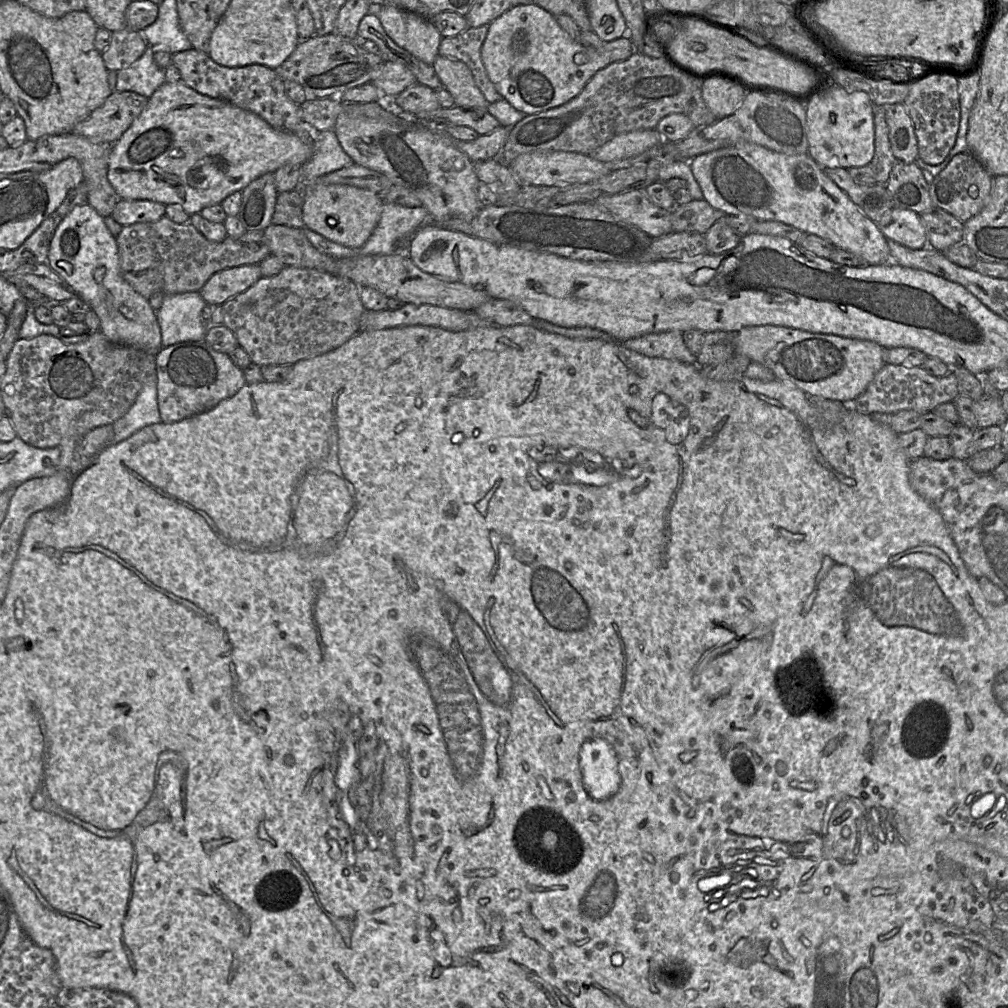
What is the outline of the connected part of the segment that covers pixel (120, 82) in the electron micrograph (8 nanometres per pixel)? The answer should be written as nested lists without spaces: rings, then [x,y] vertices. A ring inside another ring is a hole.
[[[148,46],[140,59],[118,71],[115,91],[131,91],[149,98],[165,82],[166,70],[155,63],[154,47]]]

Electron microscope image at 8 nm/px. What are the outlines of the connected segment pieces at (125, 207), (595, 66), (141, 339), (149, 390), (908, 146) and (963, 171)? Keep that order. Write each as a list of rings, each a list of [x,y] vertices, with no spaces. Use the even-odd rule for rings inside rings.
[[[121,199],[111,217],[127,226],[141,222],[153,222],[166,215],[166,205],[151,200],[125,200]]]
[[[536,3],[516,4],[488,24],[488,32],[481,49],[481,58],[490,81],[514,108],[526,115],[560,106],[576,97],[600,69],[622,61],[634,52],[628,36],[606,42],[601,48],[586,48],[572,39],[558,24],[556,17]]]
[[[88,203],[77,205],[58,224],[51,240],[47,264],[65,280],[100,318],[100,331],[113,343],[157,355],[162,347],[161,328],[149,300],[122,277],[116,237]]]
[[[155,373],[145,381],[127,413],[112,423],[113,438],[108,445],[117,444],[140,429],[160,422],[157,400],[157,374]]]
[[[903,103],[885,107],[889,128],[889,140],[893,155],[904,163],[912,163],[918,157],[918,141],[910,115]]]
[[[969,151],[955,155],[930,184],[929,193],[935,208],[944,210],[962,223],[977,215],[986,205],[992,187],[992,176]]]

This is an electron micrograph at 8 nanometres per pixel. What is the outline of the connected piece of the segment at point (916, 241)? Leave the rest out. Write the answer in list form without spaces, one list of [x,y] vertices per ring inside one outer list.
[[[893,207],[876,223],[887,240],[893,240],[910,249],[927,246],[924,224],[913,210]]]

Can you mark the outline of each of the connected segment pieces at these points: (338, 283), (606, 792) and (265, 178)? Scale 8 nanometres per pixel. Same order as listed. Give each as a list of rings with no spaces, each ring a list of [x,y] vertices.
[[[285,266],[278,274],[262,277],[246,291],[229,299],[222,306],[224,324],[236,336],[252,363],[258,366],[294,364],[334,350],[359,331],[360,319],[365,311],[360,289],[348,278],[323,271],[296,266]]]
[[[589,739],[579,752],[583,786],[588,795],[603,801],[614,795],[621,784],[619,760],[614,747],[606,740]]]
[[[266,173],[242,190],[239,219],[249,231],[264,231],[272,224],[278,191],[274,173]]]

